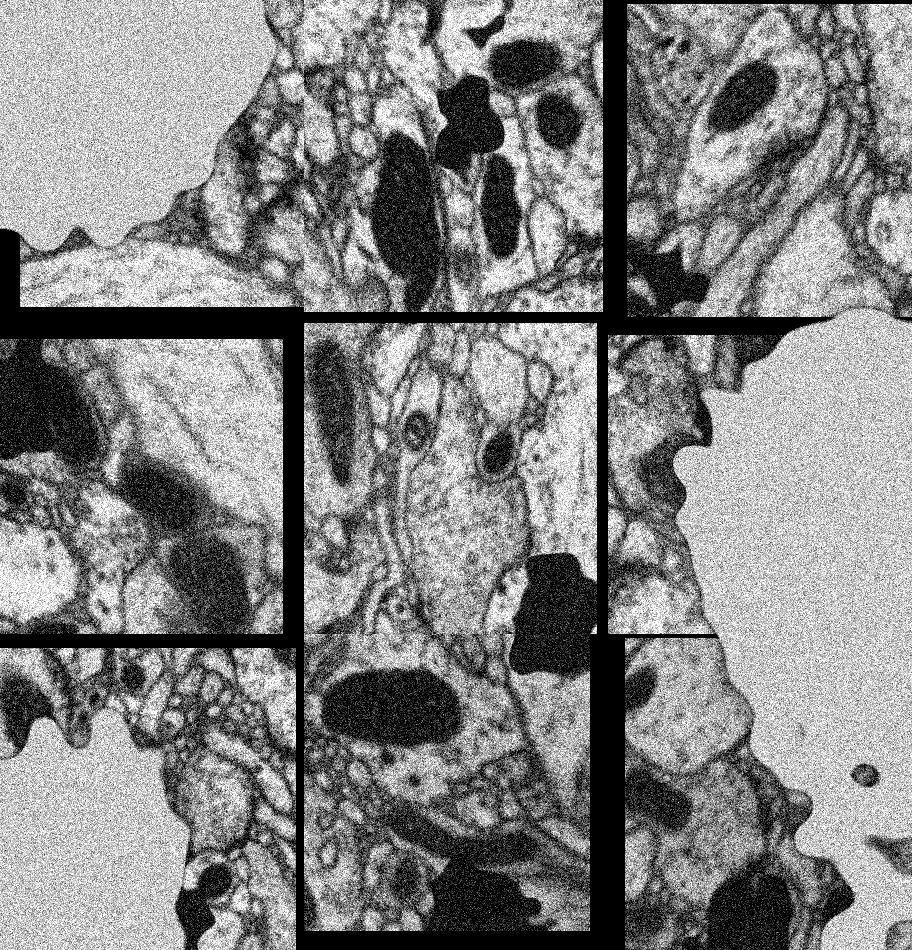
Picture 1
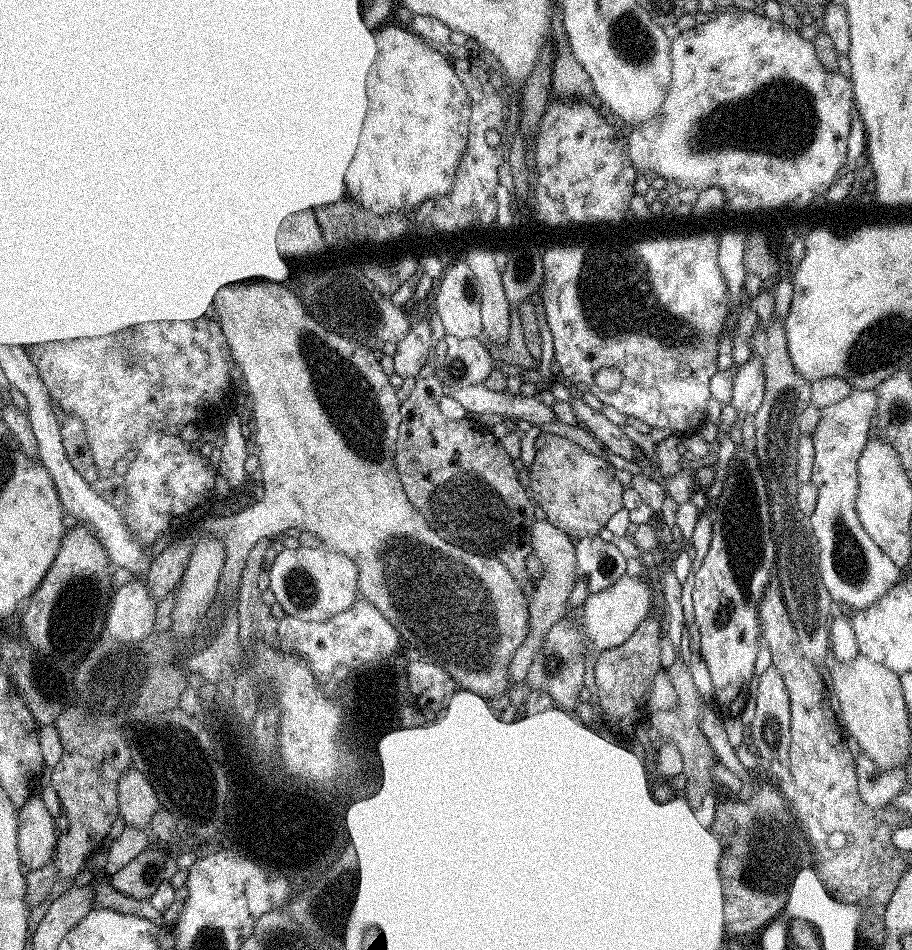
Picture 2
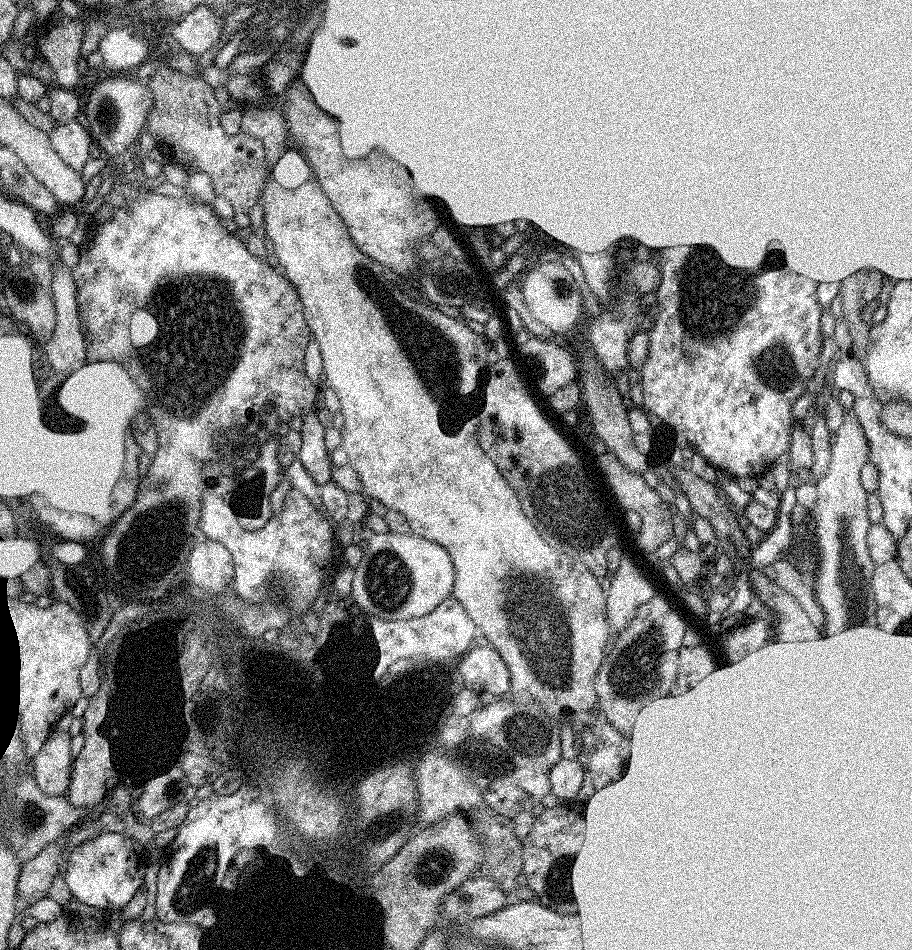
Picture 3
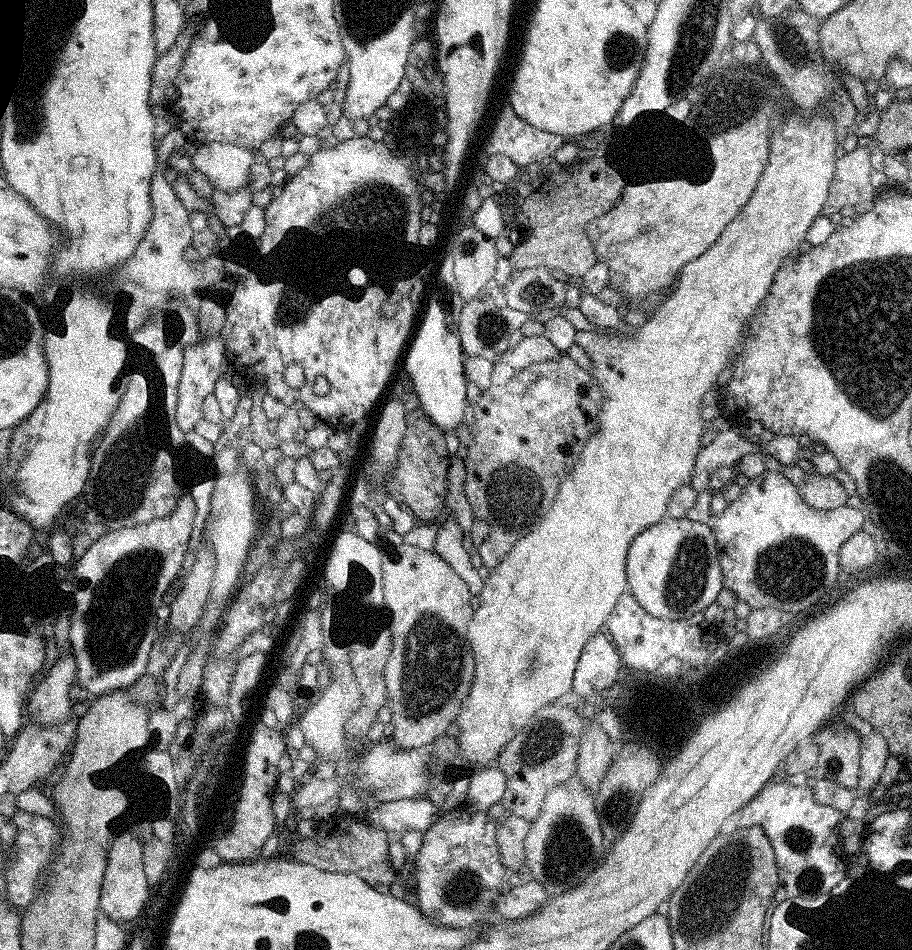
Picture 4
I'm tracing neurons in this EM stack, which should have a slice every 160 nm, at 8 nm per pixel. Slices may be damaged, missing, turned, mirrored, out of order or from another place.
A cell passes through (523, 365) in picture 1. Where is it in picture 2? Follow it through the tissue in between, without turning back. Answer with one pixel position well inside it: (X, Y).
(873, 705)

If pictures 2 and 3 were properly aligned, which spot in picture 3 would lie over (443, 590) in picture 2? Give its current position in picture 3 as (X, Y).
(530, 583)

